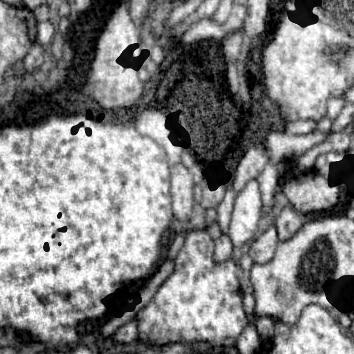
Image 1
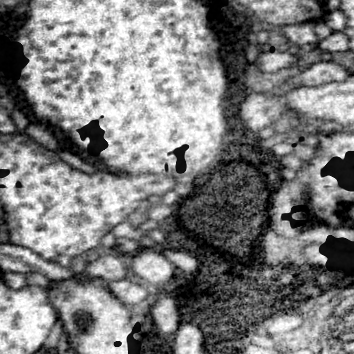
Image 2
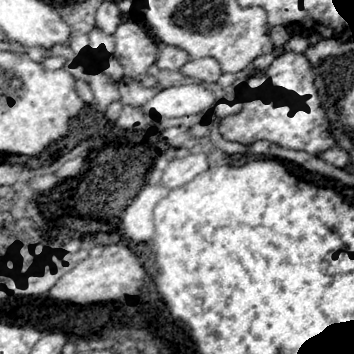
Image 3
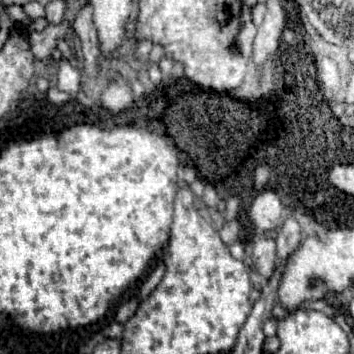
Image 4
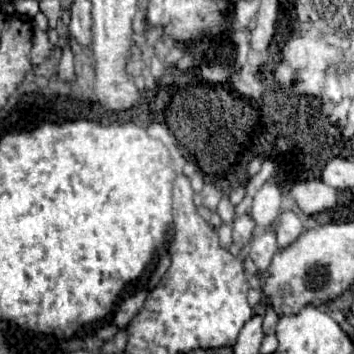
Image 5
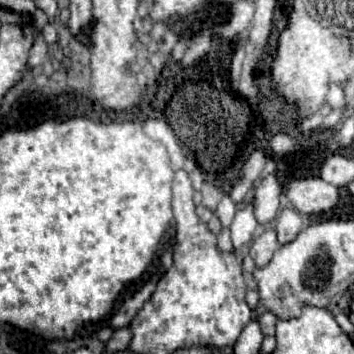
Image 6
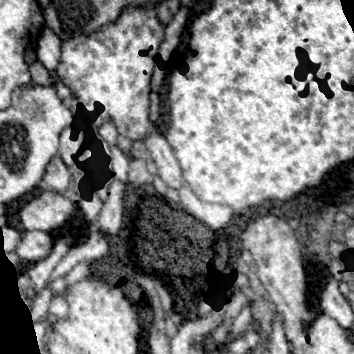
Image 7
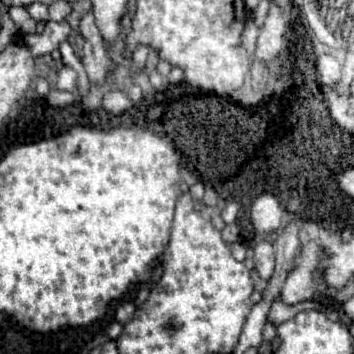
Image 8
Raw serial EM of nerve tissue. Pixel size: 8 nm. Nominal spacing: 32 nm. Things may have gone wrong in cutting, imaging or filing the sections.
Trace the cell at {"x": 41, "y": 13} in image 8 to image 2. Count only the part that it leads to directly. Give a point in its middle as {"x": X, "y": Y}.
{"x": 335, "y": 19}

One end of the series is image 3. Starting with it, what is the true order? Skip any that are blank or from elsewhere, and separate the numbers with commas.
3, 1, 7, 6, 5, 2, 4, 8

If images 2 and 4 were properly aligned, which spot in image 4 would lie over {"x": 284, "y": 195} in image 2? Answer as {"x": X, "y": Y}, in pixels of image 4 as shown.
{"x": 202, "y": 71}

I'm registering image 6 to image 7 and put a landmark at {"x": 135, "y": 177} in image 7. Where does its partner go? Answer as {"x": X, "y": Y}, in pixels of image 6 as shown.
{"x": 216, "y": 193}

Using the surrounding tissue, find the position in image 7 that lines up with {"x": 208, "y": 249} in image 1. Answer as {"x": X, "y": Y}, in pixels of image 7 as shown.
{"x": 121, "y": 122}

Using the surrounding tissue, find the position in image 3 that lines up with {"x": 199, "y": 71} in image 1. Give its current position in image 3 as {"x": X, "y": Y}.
{"x": 71, "y": 201}

